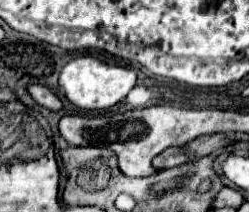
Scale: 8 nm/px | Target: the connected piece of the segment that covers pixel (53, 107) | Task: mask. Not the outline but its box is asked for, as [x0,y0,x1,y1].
[28,85,62,111]

